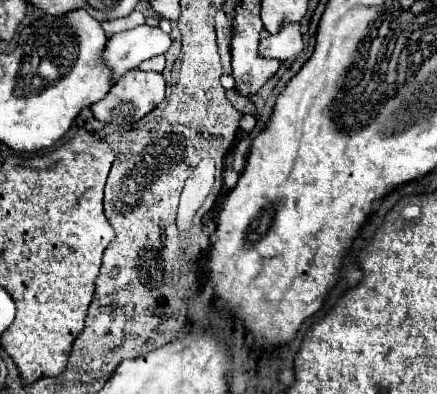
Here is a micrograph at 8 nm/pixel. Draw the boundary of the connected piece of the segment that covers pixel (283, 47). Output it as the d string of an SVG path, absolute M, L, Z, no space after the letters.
M298 22L286 24L278 34L264 34L264 38L260 40L260 54L282 62L292 56L298 56L302 48L304 42L302 42L302 32Z

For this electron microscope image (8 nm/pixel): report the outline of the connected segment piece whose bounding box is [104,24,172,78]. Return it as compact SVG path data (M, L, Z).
M142 24L122 34L110 36L104 58L114 78L120 78L124 72L138 68L140 62L164 54L170 46L170 34L162 32L158 26Z

